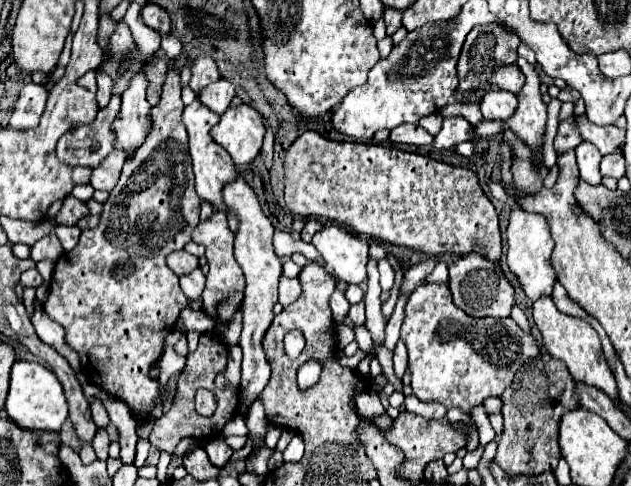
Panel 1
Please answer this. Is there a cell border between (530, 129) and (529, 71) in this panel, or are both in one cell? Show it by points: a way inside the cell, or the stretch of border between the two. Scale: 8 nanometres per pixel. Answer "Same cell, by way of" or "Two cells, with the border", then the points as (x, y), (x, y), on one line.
Same cell, by way of (536, 125)

